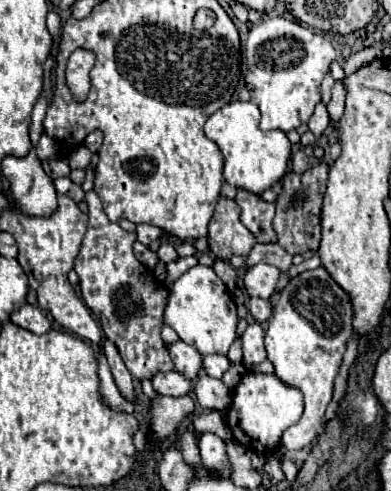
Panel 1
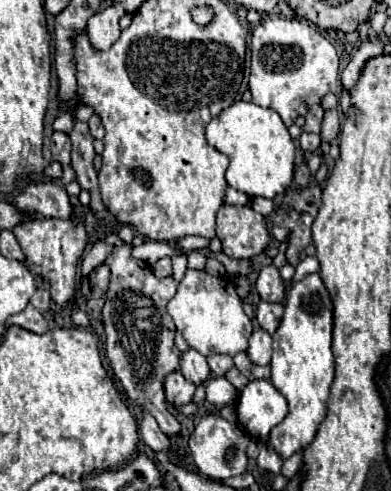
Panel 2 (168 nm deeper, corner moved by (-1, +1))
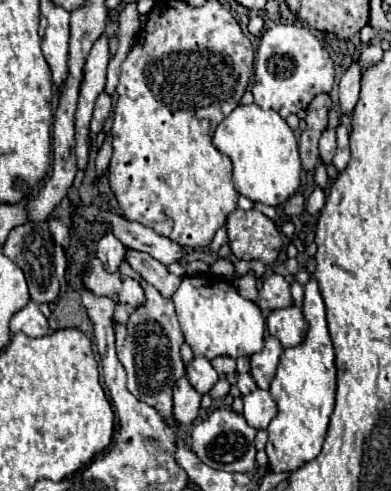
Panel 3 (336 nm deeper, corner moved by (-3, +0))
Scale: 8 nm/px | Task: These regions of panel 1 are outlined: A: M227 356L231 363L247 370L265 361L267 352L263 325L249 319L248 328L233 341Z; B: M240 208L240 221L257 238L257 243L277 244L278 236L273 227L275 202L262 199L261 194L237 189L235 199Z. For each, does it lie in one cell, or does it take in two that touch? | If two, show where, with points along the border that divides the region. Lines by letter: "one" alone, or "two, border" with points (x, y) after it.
A: two, border (239, 337), (241, 351), (242, 365)
B: one

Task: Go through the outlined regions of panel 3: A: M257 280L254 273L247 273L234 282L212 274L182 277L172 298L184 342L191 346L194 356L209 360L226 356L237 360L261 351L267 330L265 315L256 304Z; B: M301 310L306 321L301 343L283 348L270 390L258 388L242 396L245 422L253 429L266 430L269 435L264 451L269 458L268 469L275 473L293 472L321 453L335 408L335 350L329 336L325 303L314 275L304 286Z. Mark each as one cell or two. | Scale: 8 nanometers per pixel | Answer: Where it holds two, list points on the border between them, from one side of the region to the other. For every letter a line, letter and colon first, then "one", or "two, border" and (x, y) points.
A: two, border (234, 282), (233, 285), (243, 297), (255, 302)
B: two, border (270, 390), (269, 392), (276, 403), (277, 411), (266, 426), (266, 429)

